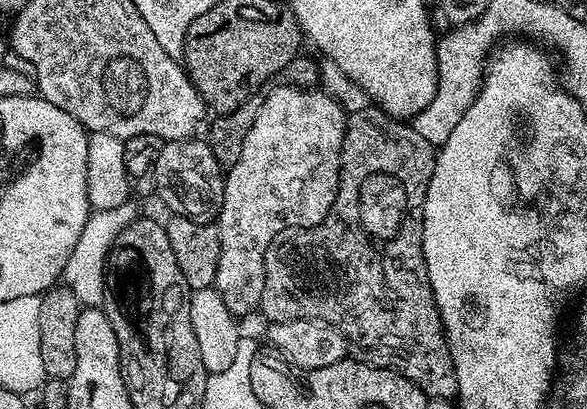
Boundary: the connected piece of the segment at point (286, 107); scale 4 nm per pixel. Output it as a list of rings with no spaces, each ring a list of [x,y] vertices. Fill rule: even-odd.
[[[280,83],[280,86],[260,101],[260,109],[256,112],[254,123],[242,143],[242,155],[238,155],[238,163],[227,170],[224,178],[224,197],[218,202],[218,228],[220,231],[220,254],[218,255],[218,271],[216,272],[215,289],[222,297],[222,303],[226,303],[226,311],[230,311],[232,316],[243,319],[247,313],[256,313],[260,308],[262,291],[264,290],[264,256],[266,247],[271,243],[275,233],[282,229],[287,229],[290,225],[301,226],[305,222],[319,221],[323,217],[324,211],[328,208],[329,201],[332,200],[332,191],[335,189],[336,165],[340,162],[340,153],[344,148],[344,136],[346,132],[346,117],[344,119],[344,109],[328,93],[319,93],[319,88],[298,89],[295,85]]]

